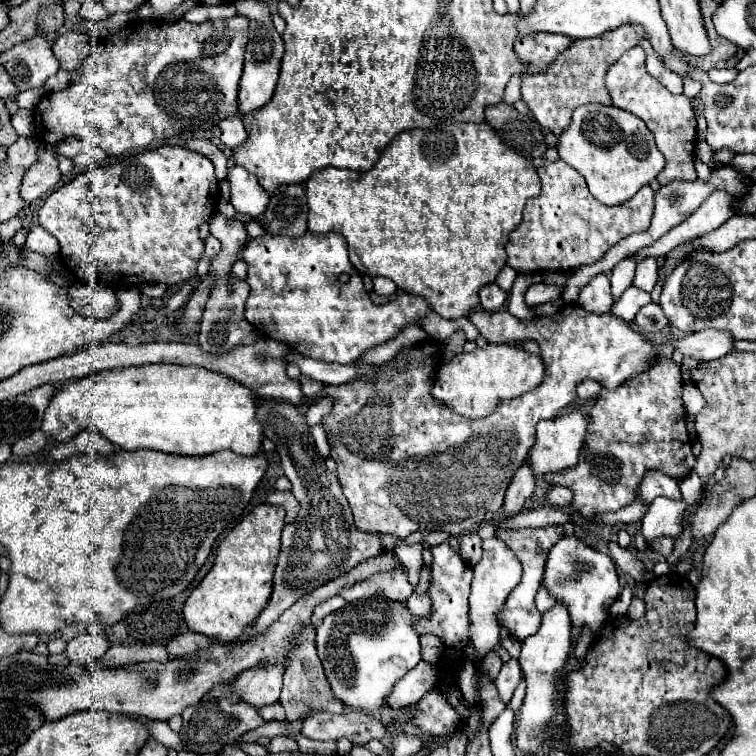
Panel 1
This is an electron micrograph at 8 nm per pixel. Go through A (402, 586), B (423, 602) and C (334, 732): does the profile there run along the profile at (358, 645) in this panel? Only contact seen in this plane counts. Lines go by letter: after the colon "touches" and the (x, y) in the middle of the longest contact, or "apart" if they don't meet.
A: touches (392, 599)
B: touches (408, 608)
C: touches (361, 710)

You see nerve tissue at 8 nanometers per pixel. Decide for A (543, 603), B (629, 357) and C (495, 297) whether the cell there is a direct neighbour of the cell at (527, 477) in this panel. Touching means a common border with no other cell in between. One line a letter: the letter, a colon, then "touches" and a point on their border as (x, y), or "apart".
A: apart
B: touches (511, 480)
C: apart

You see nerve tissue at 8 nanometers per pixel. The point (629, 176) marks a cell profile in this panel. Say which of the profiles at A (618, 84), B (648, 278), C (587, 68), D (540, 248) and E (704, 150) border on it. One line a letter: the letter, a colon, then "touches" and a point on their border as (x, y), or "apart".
A: touches (649, 131)
B: apart
C: touches (575, 110)
D: touches (591, 193)
E: apart

